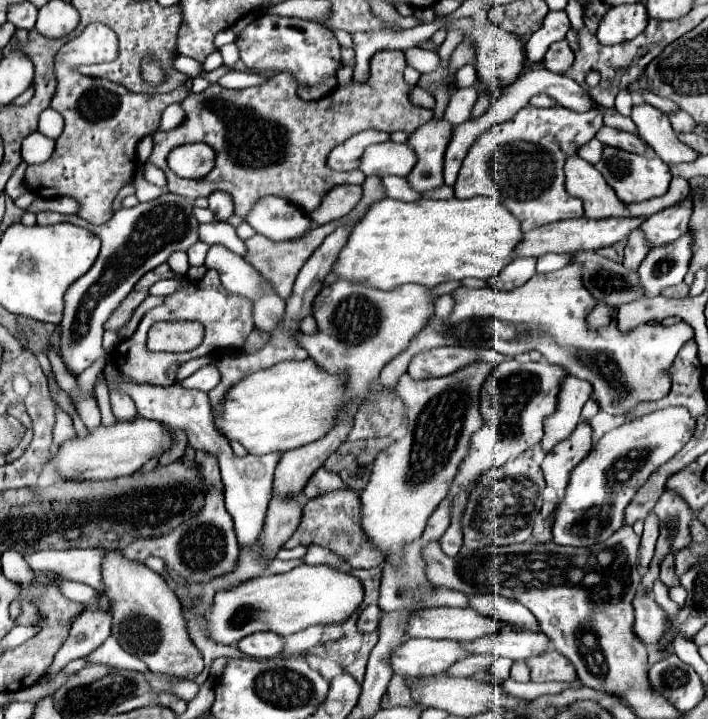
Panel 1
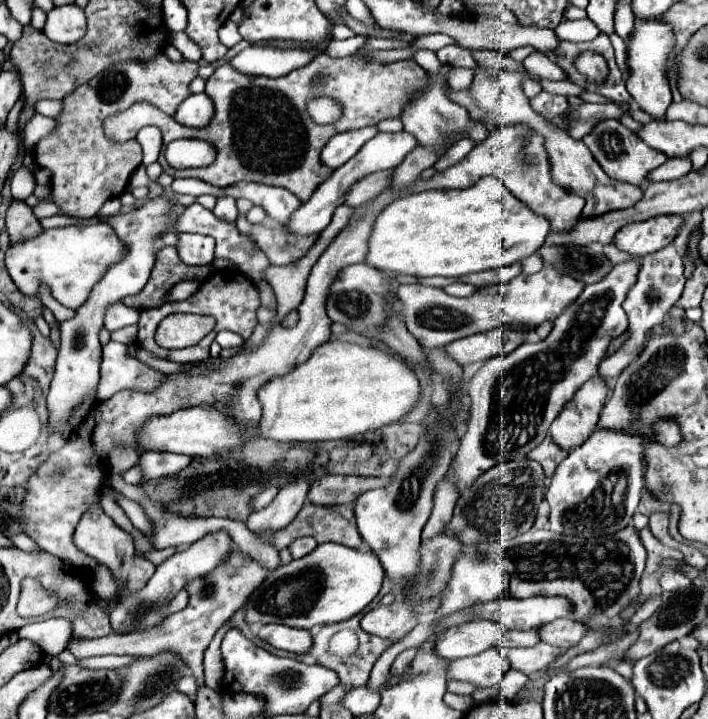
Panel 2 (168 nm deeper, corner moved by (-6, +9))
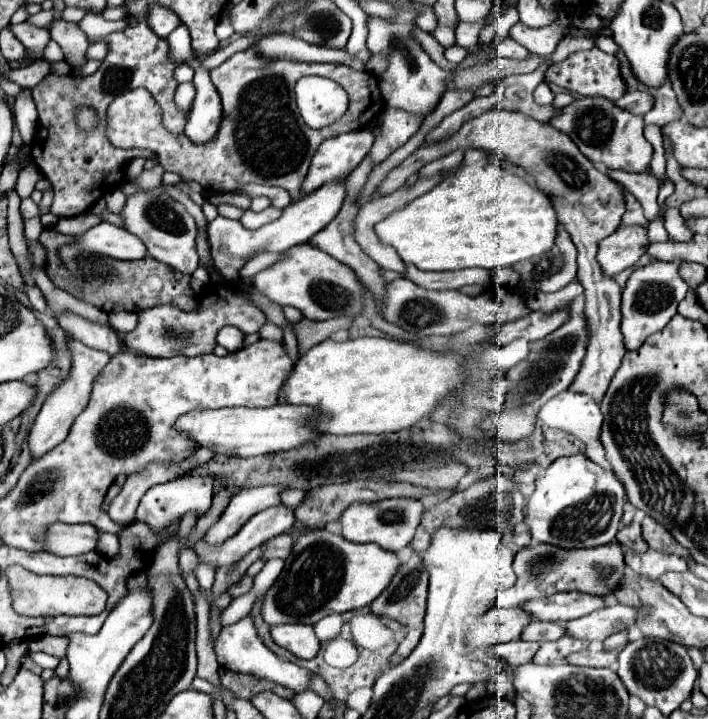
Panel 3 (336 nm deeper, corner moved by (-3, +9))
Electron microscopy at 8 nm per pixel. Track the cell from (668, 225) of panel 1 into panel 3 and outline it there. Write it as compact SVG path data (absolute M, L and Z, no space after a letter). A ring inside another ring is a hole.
M618 226L614 234L606 236L598 244L598 264L604 276L614 276L634 266L648 248L646 228L642 226Z

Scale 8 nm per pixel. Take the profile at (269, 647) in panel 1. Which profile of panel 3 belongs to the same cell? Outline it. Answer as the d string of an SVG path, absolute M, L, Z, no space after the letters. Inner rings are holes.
M282 624L270 630L274 642L290 650L298 658L314 658L320 650L320 640L314 634L314 628L308 624Z

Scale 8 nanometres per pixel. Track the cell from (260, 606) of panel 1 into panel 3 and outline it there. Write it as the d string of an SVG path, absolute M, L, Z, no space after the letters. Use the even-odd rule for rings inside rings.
M304 530L300 534L290 534L294 538L292 554L286 558L286 566L278 576L276 584L266 592L262 618L270 624L316 624L328 614L342 614L354 608L368 606L380 592L390 584L398 572L398 556L380 548L378 544L354 544L344 540L340 534L328 530ZM306 562L306 578L304 578Z

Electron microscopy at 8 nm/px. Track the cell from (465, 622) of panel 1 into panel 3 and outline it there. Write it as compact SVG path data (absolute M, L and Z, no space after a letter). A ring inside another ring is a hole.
M558 592L544 600L530 600L528 604L522 604L522 608L528 608L536 620L548 620L548 622L568 622L582 618L594 610L604 608L604 596L590 596L582 592Z

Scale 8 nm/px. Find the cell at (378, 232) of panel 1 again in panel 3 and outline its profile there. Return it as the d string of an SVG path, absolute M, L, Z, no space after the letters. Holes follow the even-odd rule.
M468 150L456 172L446 176L436 188L432 188L424 196L412 200L402 210L378 222L376 234L384 244L394 246L404 262L414 264L420 270L442 272L462 268L508 268L520 260L528 260L532 256L552 250L556 228L558 218L552 198L548 194L530 186L514 172L504 170L500 162L492 160L486 152Z

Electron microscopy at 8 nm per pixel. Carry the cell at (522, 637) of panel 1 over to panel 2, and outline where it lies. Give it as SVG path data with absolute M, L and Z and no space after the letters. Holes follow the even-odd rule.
M557 618L557 620L547 622L541 628L537 628L537 634L539 634L541 642L547 642L547 644L559 646L559 648L571 648L587 634L587 628L579 626L579 622L575 622L571 618Z

